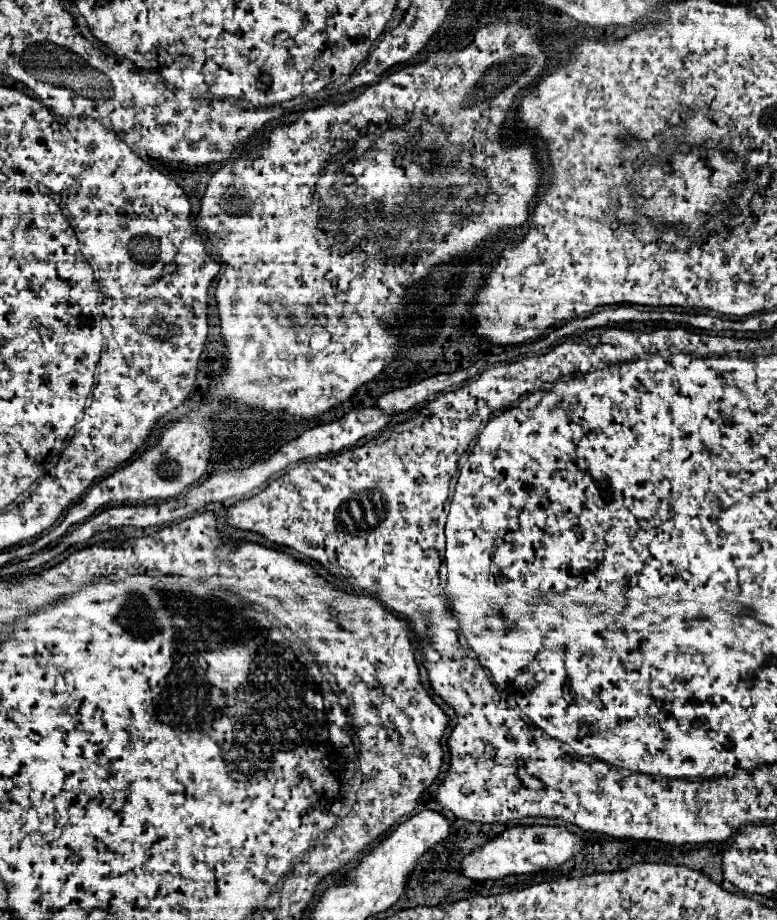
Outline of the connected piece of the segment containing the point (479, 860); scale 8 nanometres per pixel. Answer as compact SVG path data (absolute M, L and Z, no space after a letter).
M514 826L506 828L496 838L490 838L470 854L466 854L460 862L458 872L470 880L498 880L510 874L536 874L538 868L554 868L564 864L570 856L578 854L584 846L584 840L564 826Z

